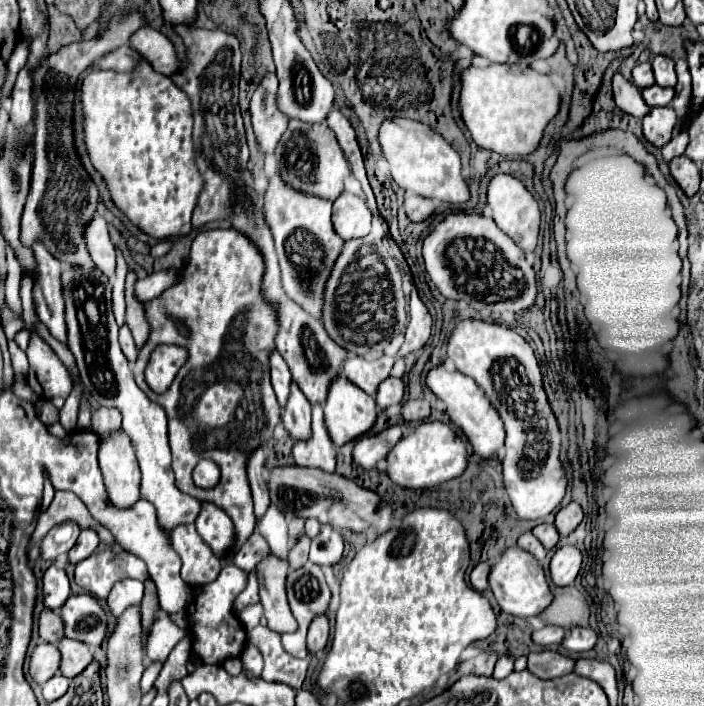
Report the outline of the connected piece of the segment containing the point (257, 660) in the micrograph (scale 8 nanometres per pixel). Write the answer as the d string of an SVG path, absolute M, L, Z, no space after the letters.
M246 642L246 648L242 652L242 660L250 672L254 672L256 676L262 674L262 654L258 652L258 648L254 648L254 644Z

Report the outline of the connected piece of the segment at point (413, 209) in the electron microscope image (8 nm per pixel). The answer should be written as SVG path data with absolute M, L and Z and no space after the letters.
M406 194L404 198L404 208L406 208L406 216L412 222L424 222L428 216L434 214L436 210L436 202L416 196L416 194Z

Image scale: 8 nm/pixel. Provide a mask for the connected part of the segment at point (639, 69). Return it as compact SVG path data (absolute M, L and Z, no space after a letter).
M642 62L632 70L632 78L640 88L652 86L654 84L654 72L652 72L652 64L650 62Z

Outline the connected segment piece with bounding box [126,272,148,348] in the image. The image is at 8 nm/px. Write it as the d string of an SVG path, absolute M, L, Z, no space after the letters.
M128 272L128 278L126 278L126 324L136 340L136 346L140 348L144 344L144 340L148 340L148 324L144 320L142 302L138 302L132 296L134 284L136 284L136 274Z

